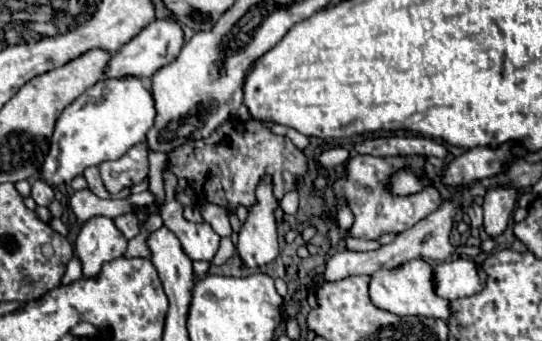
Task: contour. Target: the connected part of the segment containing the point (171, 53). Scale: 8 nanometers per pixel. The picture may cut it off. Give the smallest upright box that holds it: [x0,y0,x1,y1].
[105,19,183,79]

